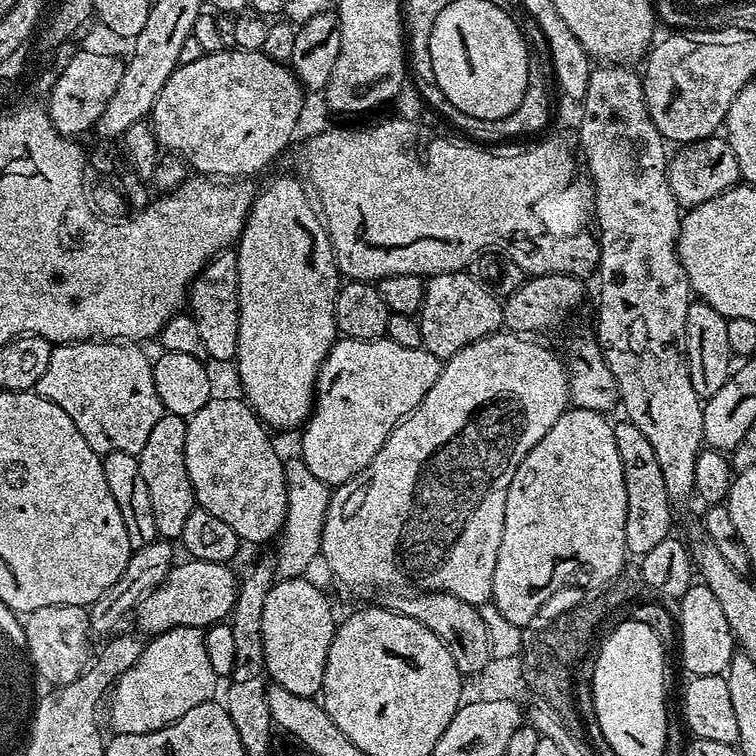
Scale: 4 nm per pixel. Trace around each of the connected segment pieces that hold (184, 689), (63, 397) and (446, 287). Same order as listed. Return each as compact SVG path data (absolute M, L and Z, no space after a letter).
M171 628L151 637L143 645L141 656L134 666L130 666L111 689L112 709L108 716L112 719L112 732L116 734L146 734L167 724L173 724L182 714L194 710L202 702L213 699L217 695L218 678L214 674L214 666L210 666L210 658L206 654L204 632L199 628Z
M99 338L78 340L75 344L57 344L50 354L46 374L42 374L36 383L34 391L54 402L54 406L62 406L62 410L70 414L70 422L78 426L82 438L90 442L90 450L102 458L112 452L125 452L139 457L142 446L146 446L146 438L150 438L150 430L154 430L158 418L166 414L158 398L158 390L154 390L153 361L150 356L148 360L147 354L140 348L143 347L136 342L109 342Z
M464 270L439 272L436 276L427 277L418 319L422 326L422 347L443 362L458 354L458 350L467 344L501 331L504 309L498 297L483 288L475 275Z

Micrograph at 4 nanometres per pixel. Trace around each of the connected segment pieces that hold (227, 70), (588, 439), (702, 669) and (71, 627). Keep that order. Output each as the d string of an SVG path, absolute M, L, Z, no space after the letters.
M263 51L209 52L198 62L181 64L170 74L150 113L150 123L161 149L177 152L193 173L209 178L252 178L288 143L304 108L305 89L288 64L279 64Z
M575 406L569 407L560 415L558 422L554 422L554 426L550 426L550 430L546 430L546 438L542 438L542 442L538 442L538 446L534 446L534 450L530 450L530 454L526 454L526 458L522 458L522 462L518 466L518 470L514 474L506 494L506 510L504 511L504 525L502 526L502 546L498 546L498 562L494 562L494 578L492 579L491 603L494 605L495 611L500 612L502 618L506 618L506 622L514 622L521 626L531 625L535 621L532 619L543 610L544 603L555 594L556 588L564 588L567 584L573 584L576 588L596 588L592 590L600 590L611 584L624 568L626 563L626 482L622 474L622 458L618 458L618 442L614 442L614 430L608 419L609 417L602 412L595 412L594 410L586 410L585 408L577 408Z
M696 582L680 597L678 607L678 641L685 670L692 676L719 676L727 673L728 663L738 645L732 639L730 622L726 622L726 614L722 614L718 598L714 598L713 592L703 582Z
M55 604L42 606L27 613L23 626L26 634L26 656L32 664L49 680L48 684L57 686L72 683L78 679L90 663L88 654L89 613L78 604Z

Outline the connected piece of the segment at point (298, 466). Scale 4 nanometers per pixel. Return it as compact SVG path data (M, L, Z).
M302 458L284 460L284 477L288 491L288 509L284 519L284 530L278 537L274 572L281 580L295 580L303 577L312 563L317 563L322 542L322 526L326 522L326 510L332 497L329 485L322 483L314 474L310 474L310 466Z

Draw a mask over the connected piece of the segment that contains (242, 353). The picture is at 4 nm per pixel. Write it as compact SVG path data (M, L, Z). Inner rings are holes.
M276 176L261 192L259 189L258 195L252 202L252 211L248 213L248 221L244 224L244 233L240 235L238 247L235 249L238 262L238 286L240 287L240 321L238 322L238 350L234 367L236 367L237 374L240 375L241 390L239 389L239 391L242 393L243 399L255 412L256 417L263 420L265 425L272 430L296 427L299 429L312 415L312 406L316 395L316 379L320 373L320 367L326 354L338 339L334 306L336 305L336 294L342 287L342 277L340 269L336 266L336 255L332 249L332 243L321 213L317 209L316 212L312 209L312 204L308 201L309 193L306 191L305 185L301 184L292 176Z

